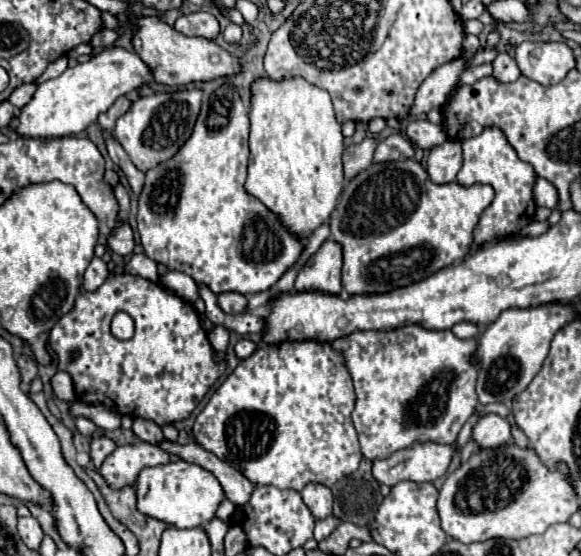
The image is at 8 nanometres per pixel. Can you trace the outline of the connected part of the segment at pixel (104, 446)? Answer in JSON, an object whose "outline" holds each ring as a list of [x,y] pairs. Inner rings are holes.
{"outline":[[[92,437],[90,441],[90,459],[96,469],[100,469],[102,461],[116,449],[116,443],[108,437]]]}

